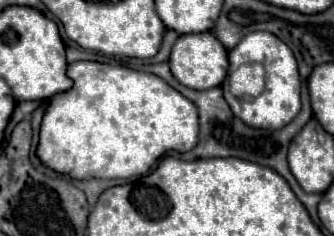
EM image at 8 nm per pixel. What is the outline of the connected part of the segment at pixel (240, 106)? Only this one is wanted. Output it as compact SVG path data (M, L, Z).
M254 31L248 33L230 53L230 69L238 69L244 63L262 63L266 69L266 87L258 97L234 97L228 91L228 85L222 85L224 89L224 97L230 105L230 109L234 109L234 115L242 121L246 121L246 125L254 125L258 129L282 129L286 127L300 111L302 101L300 101L300 75L298 75L298 65L294 59L294 53L290 51L290 47L280 41L276 35L266 33L266 31Z

